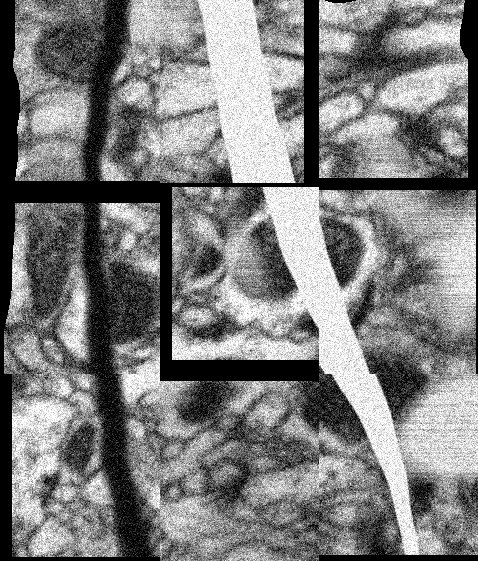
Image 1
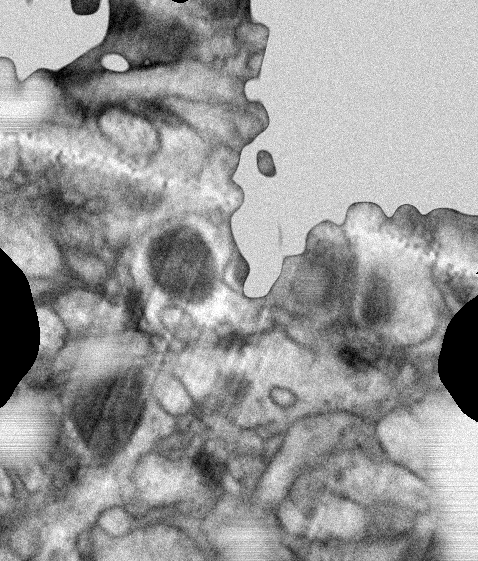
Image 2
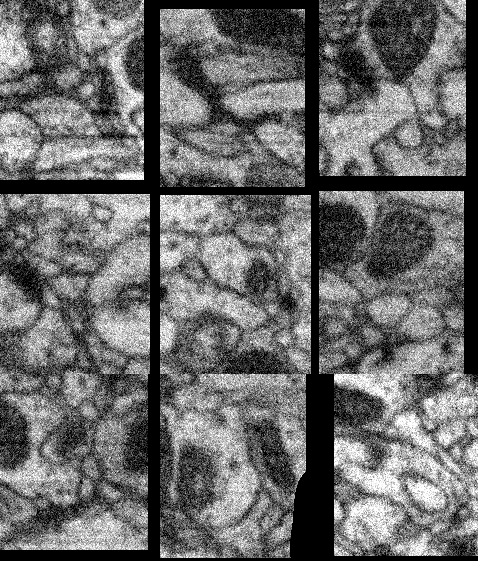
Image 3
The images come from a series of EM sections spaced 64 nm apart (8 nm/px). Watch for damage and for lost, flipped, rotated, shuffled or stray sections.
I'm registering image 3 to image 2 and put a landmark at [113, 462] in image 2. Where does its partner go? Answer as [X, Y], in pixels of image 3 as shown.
[409, 74]

